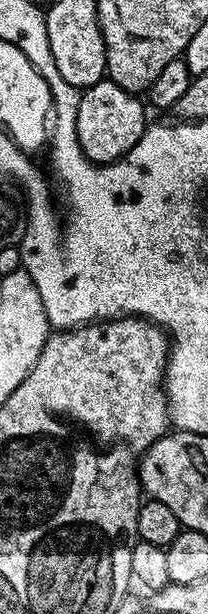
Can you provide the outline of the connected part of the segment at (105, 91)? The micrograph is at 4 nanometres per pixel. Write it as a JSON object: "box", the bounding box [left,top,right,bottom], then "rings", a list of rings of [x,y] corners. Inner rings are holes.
{"box":[74,78,148,170],"rings":[[[109,78],[96,82],[79,95],[76,110],[76,146],[74,154],[87,169],[97,170],[124,158],[146,133],[148,108],[135,93],[122,89]]]}

